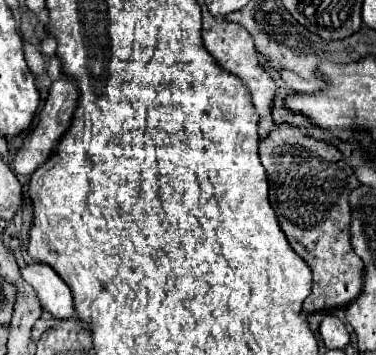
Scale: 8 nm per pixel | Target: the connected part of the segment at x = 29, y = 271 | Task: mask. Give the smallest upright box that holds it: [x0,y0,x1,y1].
[21,263,75,319]

